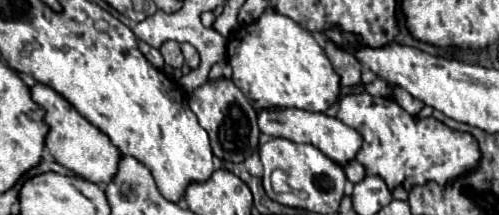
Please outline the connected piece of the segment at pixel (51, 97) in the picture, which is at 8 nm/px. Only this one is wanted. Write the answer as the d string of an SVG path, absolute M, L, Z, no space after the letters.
M37 84L31 88L31 96L33 100L45 108L47 116L47 124L49 124L49 134L47 134L47 148L51 150L51 154L55 156L55 160L73 170L77 176L95 182L95 184L109 184L117 170L119 170L119 162L121 162L121 152L117 146L111 144L109 136L103 134L97 126L93 126L89 120L85 120L61 94L57 94L53 88L45 86L45 84Z

